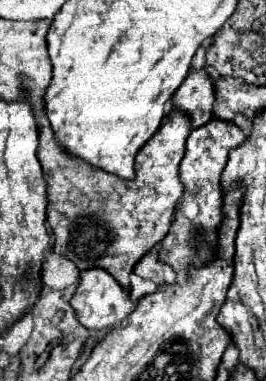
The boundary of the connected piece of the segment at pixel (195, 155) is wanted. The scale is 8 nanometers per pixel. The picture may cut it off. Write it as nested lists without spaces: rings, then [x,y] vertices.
[[[213,118],[201,128],[195,128],[187,136],[185,146],[185,158],[181,160],[179,178],[185,186],[185,196],[181,198],[181,204],[177,206],[171,228],[167,236],[163,238],[163,246],[169,248],[169,252],[161,252],[159,258],[171,264],[177,272],[187,270],[189,266],[203,266],[215,258],[215,246],[217,246],[217,226],[221,224],[221,206],[223,206],[223,188],[221,188],[221,172],[227,164],[227,156],[233,148],[241,146],[245,142],[245,134],[241,128],[237,128],[231,122]]]

